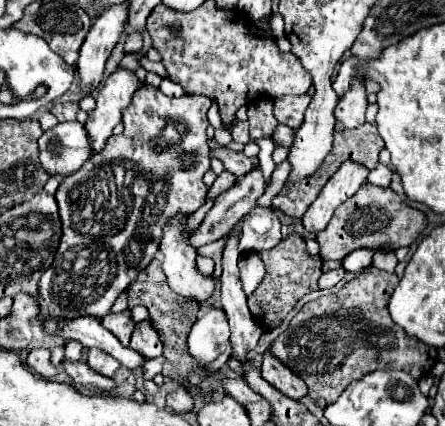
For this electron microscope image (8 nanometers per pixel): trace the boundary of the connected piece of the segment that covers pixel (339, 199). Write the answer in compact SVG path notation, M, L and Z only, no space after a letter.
M354 160L342 162L338 172L326 182L318 198L310 204L310 208L302 216L304 228L312 234L320 232L330 222L334 210L350 196L354 196L356 190L366 182L366 176L368 176L368 168L364 164Z

